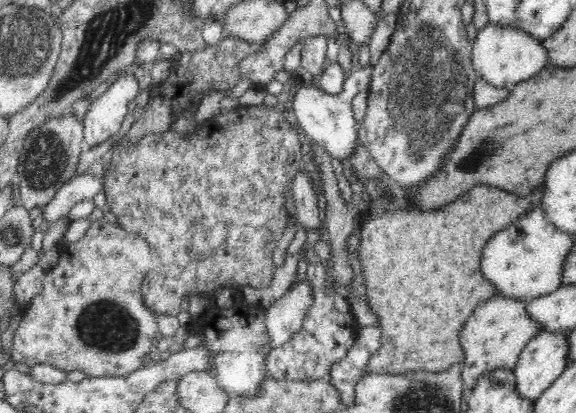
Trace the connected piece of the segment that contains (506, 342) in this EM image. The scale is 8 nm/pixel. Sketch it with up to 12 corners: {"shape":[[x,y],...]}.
{"shape":[[496,293],[459,335],[467,392],[513,369],[540,325]]}

